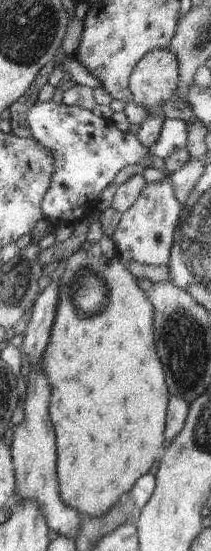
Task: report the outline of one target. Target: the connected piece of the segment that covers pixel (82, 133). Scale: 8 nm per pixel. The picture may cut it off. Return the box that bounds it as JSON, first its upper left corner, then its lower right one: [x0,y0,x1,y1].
[27,101,189,224]

